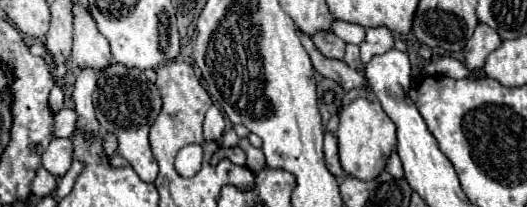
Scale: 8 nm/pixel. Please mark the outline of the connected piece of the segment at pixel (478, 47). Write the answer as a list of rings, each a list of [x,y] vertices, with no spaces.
[[[478,23],[474,35],[470,37],[470,41],[464,47],[464,59],[466,59],[466,67],[468,69],[482,69],[486,57],[498,49],[498,45],[502,45],[498,33],[494,29],[490,29],[488,25]]]

